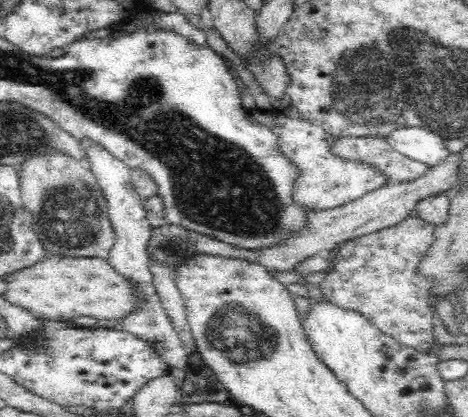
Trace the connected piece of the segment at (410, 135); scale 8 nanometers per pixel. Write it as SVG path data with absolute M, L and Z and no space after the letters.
M402 125L398 129L392 129L385 138L398 153L429 167L444 163L450 155L442 135L420 127Z

